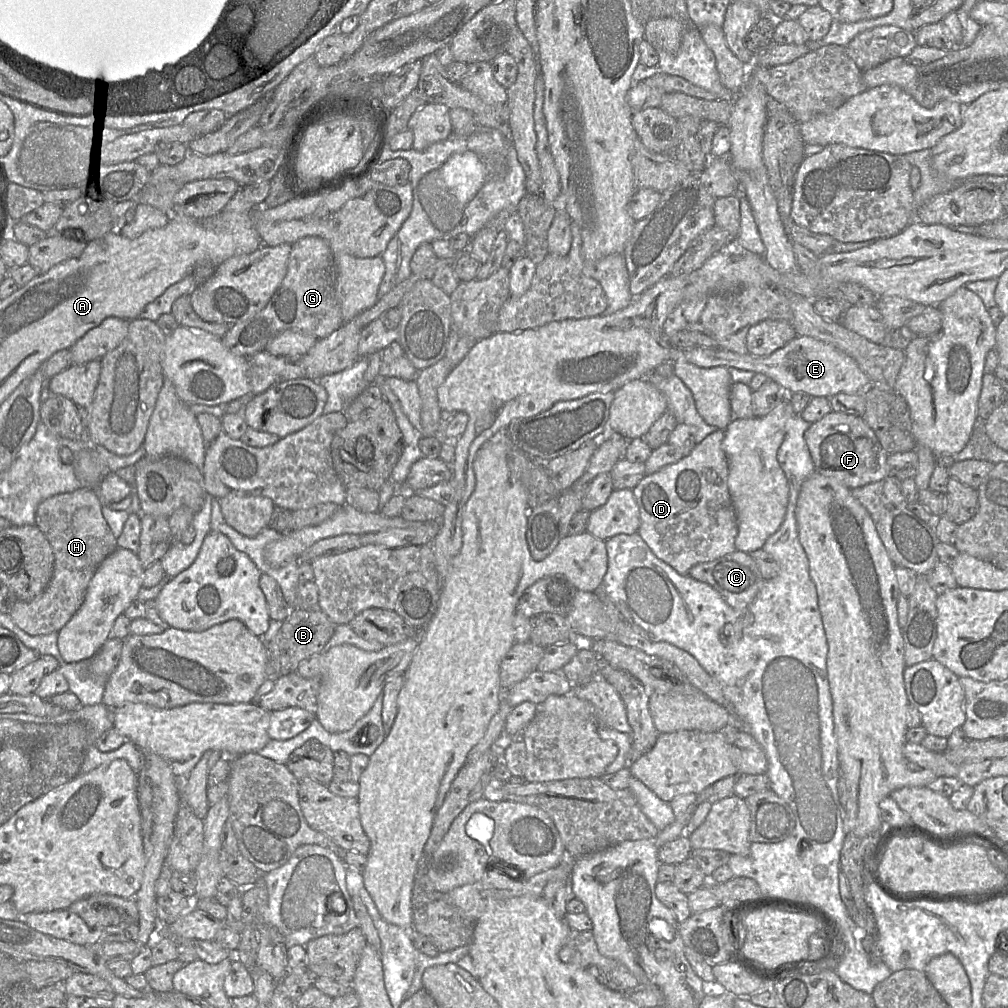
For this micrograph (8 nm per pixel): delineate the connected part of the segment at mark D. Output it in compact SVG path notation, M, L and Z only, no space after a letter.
M724 430L708 435L687 456L645 475L632 490L640 512L639 536L658 559L682 575L687 575L698 563L710 562L736 551L738 525L728 489L728 462L721 448L724 436Z

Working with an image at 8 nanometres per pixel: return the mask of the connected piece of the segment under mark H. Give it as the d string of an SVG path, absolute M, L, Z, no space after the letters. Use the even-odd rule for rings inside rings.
M80 487L71 493L45 499L37 507L35 525L43 532L53 549L53 575L46 589L38 597L29 602L17 601L9 614L15 624L31 636L58 632L69 622L81 607L96 569L117 549L117 539L103 518L102 504L95 489Z

